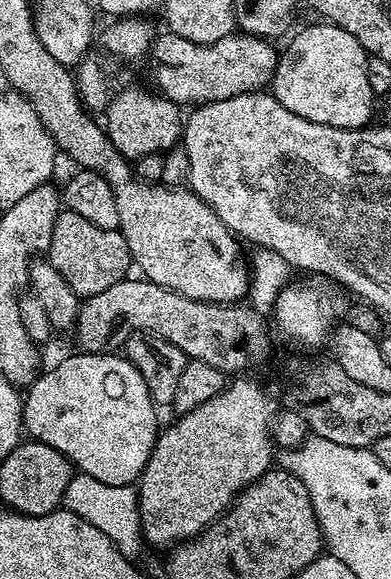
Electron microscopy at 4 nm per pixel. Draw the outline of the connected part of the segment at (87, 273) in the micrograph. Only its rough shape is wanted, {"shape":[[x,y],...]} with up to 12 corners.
{"shape":[[67,209],[48,261],[82,300],[132,270],[121,230]]}

